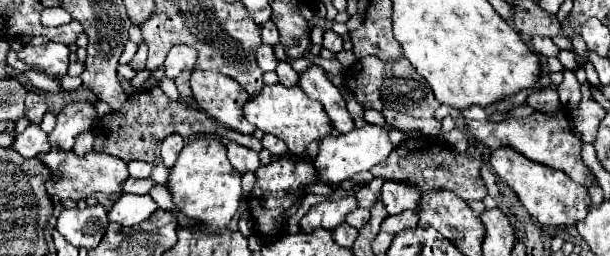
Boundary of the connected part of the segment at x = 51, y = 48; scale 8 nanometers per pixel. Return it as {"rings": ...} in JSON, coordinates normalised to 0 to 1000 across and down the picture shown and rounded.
{"rings":[[[90,164],[70,180],[41,172],[34,195],[28,195],[28,227],[80,297],[107,297],[113,258],[113,188],[107,172]]]}

